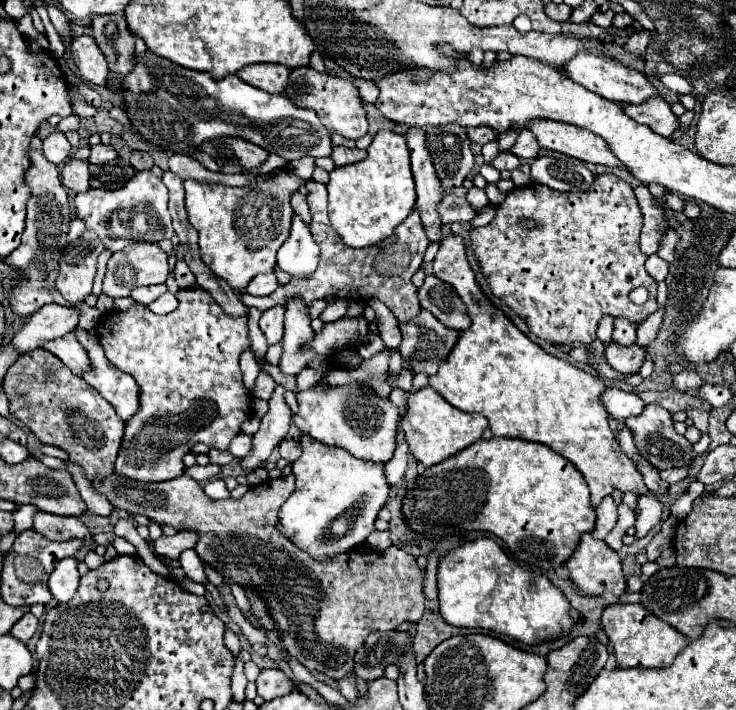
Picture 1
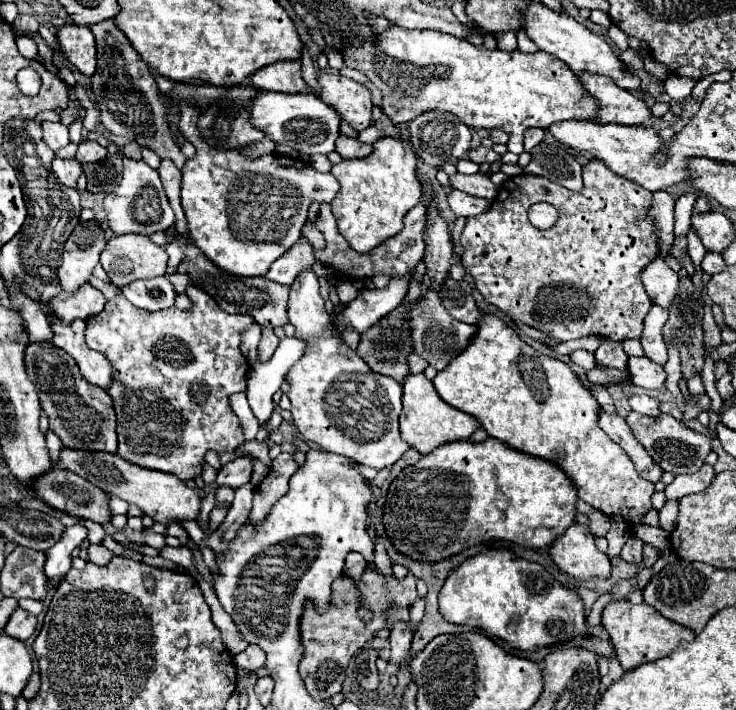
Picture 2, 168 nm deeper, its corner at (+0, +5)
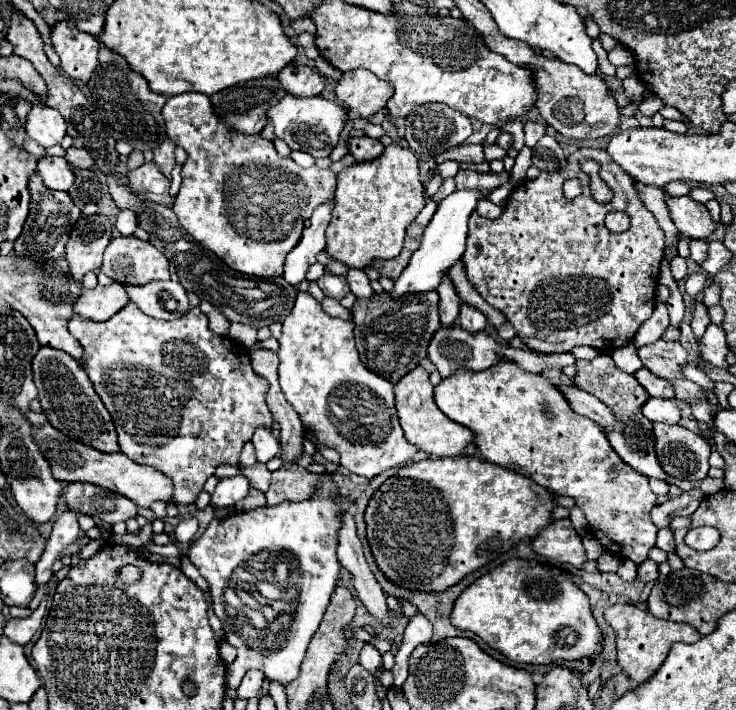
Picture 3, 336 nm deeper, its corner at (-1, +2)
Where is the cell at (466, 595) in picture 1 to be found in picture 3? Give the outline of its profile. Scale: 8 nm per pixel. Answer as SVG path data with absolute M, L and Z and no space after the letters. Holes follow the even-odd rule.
M510 558L502 566L490 570L472 582L452 608L452 624L480 636L490 648L502 652L512 662L550 664L558 660L594 658L602 650L602 632L590 612L586 594L572 580L556 580L544 566L530 566L528 560Z

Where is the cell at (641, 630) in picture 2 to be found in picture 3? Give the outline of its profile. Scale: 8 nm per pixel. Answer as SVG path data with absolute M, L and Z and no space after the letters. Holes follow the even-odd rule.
M614 604L604 612L606 622L616 632L616 646L618 646L618 664L622 670L638 684L648 680L660 664L666 660L670 646L674 642L696 642L700 634L688 624L676 624L670 620L660 620L652 616L648 610L640 610L634 604Z

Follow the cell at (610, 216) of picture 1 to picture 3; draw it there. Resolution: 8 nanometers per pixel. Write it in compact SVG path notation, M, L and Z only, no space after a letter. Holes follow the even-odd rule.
M580 148L580 150L576 150L572 156L568 156L568 164L566 164L566 168L562 168L560 172L552 172L552 174L542 172L536 180L524 180L524 182L520 182L520 184L512 190L512 194L510 194L510 198L508 198L508 202L506 202L504 212L502 212L500 218L488 220L488 218L480 218L478 214L472 214L470 220L468 220L468 240L466 240L466 250L464 250L462 262L464 262L464 266L466 266L466 276L468 276L468 280L470 280L470 282L474 284L474 288L482 294L482 298L484 298L492 308L504 312L504 316L508 318L508 322L514 324L514 328L516 328L516 332L518 332L520 338L534 338L534 340L524 340L530 348L534 348L534 350L538 350L538 352L568 352L568 350L572 350L574 346L592 346L592 348L596 348L596 350L612 352L612 350L616 350L616 348L622 348L622 346L630 344L632 338L634 338L634 334L636 334L636 330L652 316L652 310L654 310L654 304L656 304L656 280L658 280L658 270L660 270L662 258L664 258L664 232L660 232L660 226L658 226L654 214L644 206L644 202L642 202L642 198L640 198L640 192L638 192L638 188L636 188L636 184L634 184L634 180L632 180L616 162L612 162L612 158L610 158L604 150ZM584 158L592 158L592 160L596 160L596 162L600 164L600 178L602 178L602 180L612 188L612 192L614 192L614 200L612 200L612 202L608 202L608 204L598 204L598 202L590 196L590 176L580 170L580 160L584 160ZM570 178L576 178L576 180L580 180L580 184L582 184L582 194L576 196L574 200L568 200L568 198L564 196L564 192L562 192L562 184L564 184L566 180L570 180ZM616 210L626 212L626 214L630 216L630 228L628 228L626 232L620 232L620 234L610 232L610 230L604 226L604 216L606 216L608 212L616 212Z

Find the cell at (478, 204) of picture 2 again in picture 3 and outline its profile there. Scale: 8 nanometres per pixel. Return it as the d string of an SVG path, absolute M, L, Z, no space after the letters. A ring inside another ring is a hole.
M480 200L478 206L476 206L476 212L480 216L486 216L486 218L498 218L500 212L502 212L502 206L496 206L494 202L490 200Z

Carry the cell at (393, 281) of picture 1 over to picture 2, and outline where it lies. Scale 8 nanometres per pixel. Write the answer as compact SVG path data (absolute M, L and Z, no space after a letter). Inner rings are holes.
M323 203L321 209L319 209L319 217L315 219L315 227L325 235L327 247L323 251L315 251L315 257L317 257L317 261L333 267L335 271L343 273L351 281L353 279L367 279L367 277L373 277L373 275L379 275L379 273L387 273L389 277L405 275L405 273L409 273L423 259L423 253L425 253L425 241L423 241L425 223L427 223L427 207L423 203L419 203L419 205L415 205L407 213L405 227L403 227L403 231L399 235L387 239L387 243L381 243L381 247L375 247L375 251L357 253L339 235L339 231L335 229L335 217L331 213L331 207L327 203Z

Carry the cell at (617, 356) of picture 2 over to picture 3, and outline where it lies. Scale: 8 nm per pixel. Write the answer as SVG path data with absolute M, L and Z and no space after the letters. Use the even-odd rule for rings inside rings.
M600 352L594 360L578 360L576 362L576 370L578 376L574 378L574 384L590 394L594 394L596 398L600 398L606 406L610 406L616 414L616 426L612 430L606 430L606 436L612 444L612 448L618 452L618 456L632 466L634 470L638 470L640 474L648 476L648 478L658 478L658 480L668 480L668 474L660 468L656 454L654 454L654 438L652 438L652 422L648 422L648 418L642 416L640 406L646 402L648 392L644 392L644 388L640 386L640 382L636 382L634 374L622 372L610 354Z

